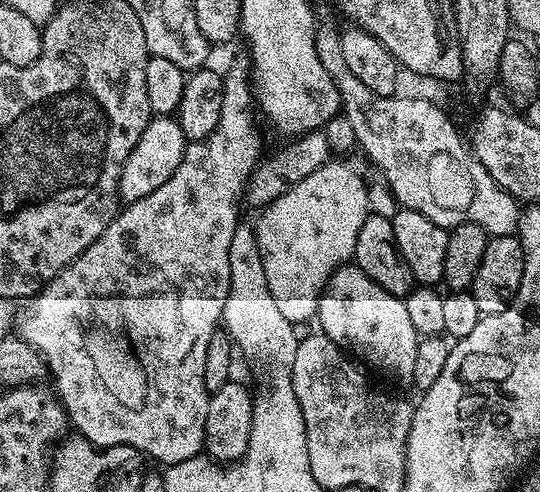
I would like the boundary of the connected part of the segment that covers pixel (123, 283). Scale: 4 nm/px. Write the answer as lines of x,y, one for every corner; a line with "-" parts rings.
240,65
233,67
229,73
223,74
224,94
222,95
222,119
218,119
218,127
206,139
189,141
184,146
182,163
178,163
178,171
158,187
158,191
150,191
146,199
131,202
128,209
121,208
116,217
102,231
102,235
82,255
78,255
62,270
54,280
49,281
35,297
27,302
28,314
18,321
18,336
30,347
37,350
47,366
47,372
56,376
55,392
68,413
71,428
85,441
100,449
112,450
116,445
134,447
145,458
153,457
161,461
161,466
177,465
186,459
197,456
204,449
204,428
209,394
206,383
202,379
202,367
206,367
206,346
210,343
210,335
221,324
226,295
230,295
230,243
234,239
234,231
238,224
236,218
236,200
241,200
252,176
253,169
261,160
260,137
252,126
252,109
254,113
254,89
250,84
250,73

